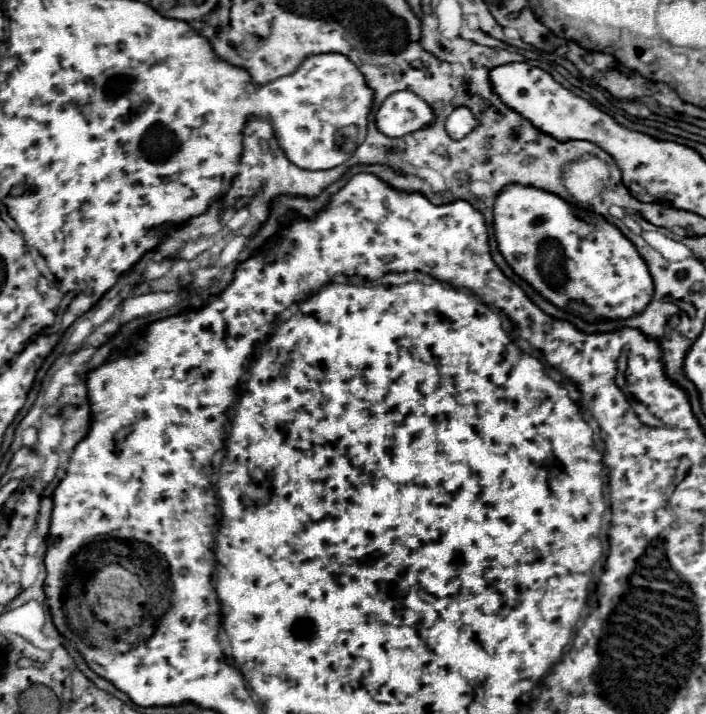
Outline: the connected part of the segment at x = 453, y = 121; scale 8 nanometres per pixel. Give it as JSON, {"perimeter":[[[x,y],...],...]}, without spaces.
{"perimeter":[[[454,108],[452,114],[446,118],[446,132],[450,138],[460,140],[464,138],[468,132],[472,132],[478,126],[476,116],[472,114],[470,108]]]}

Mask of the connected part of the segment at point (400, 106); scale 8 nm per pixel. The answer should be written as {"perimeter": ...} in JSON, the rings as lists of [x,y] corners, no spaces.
{"perimeter":[[[396,92],[386,98],[376,114],[378,130],[392,138],[402,138],[434,122],[429,104],[414,92]]]}

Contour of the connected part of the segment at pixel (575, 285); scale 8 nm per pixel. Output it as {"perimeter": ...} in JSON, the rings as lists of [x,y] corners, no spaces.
{"perimeter":[[[524,184],[504,186],[494,200],[494,232],[498,248],[512,270],[558,308],[566,308],[570,300],[576,300],[596,306],[598,318],[626,318],[634,312],[642,312],[652,300],[652,276],[634,244],[604,216],[568,204],[552,192]]]}

